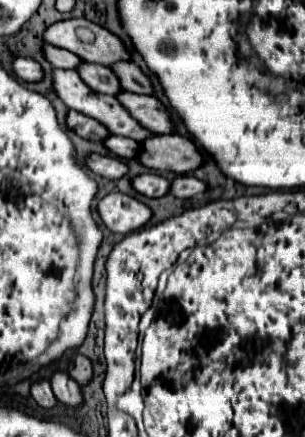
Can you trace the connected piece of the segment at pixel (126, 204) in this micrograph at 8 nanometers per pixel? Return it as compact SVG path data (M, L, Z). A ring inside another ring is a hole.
M111 192L101 198L97 212L101 222L115 234L129 234L151 218L151 210L145 204L119 192Z

